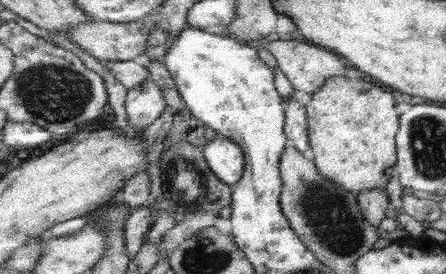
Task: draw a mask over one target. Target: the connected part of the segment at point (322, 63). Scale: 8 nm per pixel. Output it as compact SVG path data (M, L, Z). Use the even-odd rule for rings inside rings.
M287 37L285 40L279 38L266 40L262 38L262 40L242 40L241 42L270 51L276 58L279 69L288 78L292 87L308 94L317 93L320 87L324 87L328 77L344 75L344 72L346 72L346 66L342 64L342 58L338 54L334 54L334 52L318 45L298 42L292 37Z

